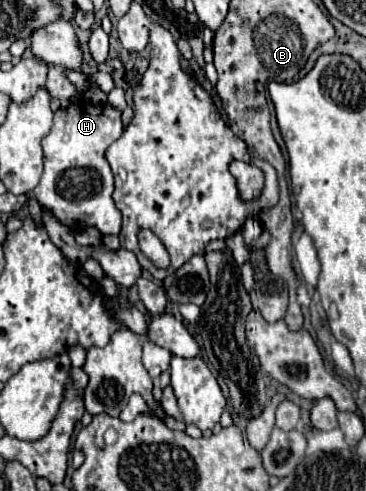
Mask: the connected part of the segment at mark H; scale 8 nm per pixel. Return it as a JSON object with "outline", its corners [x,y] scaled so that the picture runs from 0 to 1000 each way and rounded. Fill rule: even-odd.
{"outline":[[[191,210],[148,230],[142,267],[115,283],[120,356],[98,385],[71,393],[197,470],[262,462],[279,479],[328,479],[333,434],[306,409],[311,356],[284,320],[290,303],[339,271],[333,226],[301,214]]]}

